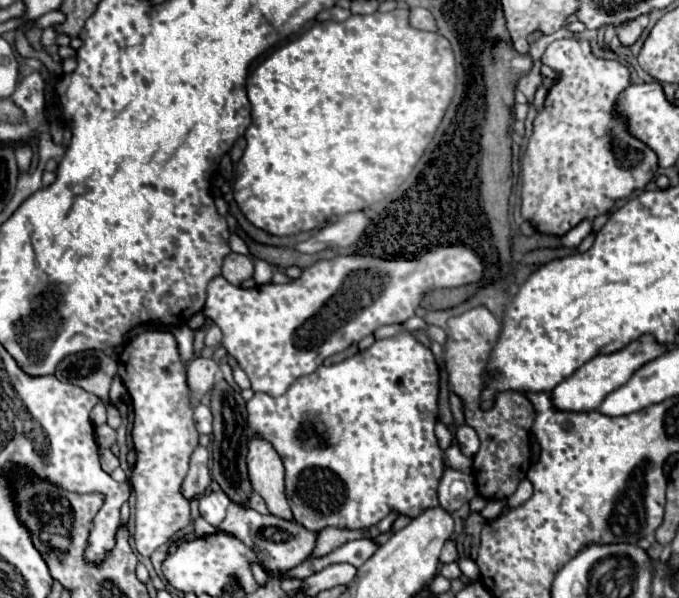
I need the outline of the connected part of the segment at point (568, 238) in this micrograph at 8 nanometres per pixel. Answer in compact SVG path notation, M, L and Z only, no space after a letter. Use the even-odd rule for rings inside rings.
M589 218L581 220L573 230L569 230L565 236L561 236L561 244L563 244L565 248L575 248L575 246L579 246L581 240L591 232L591 228L593 228L593 220L589 220Z

